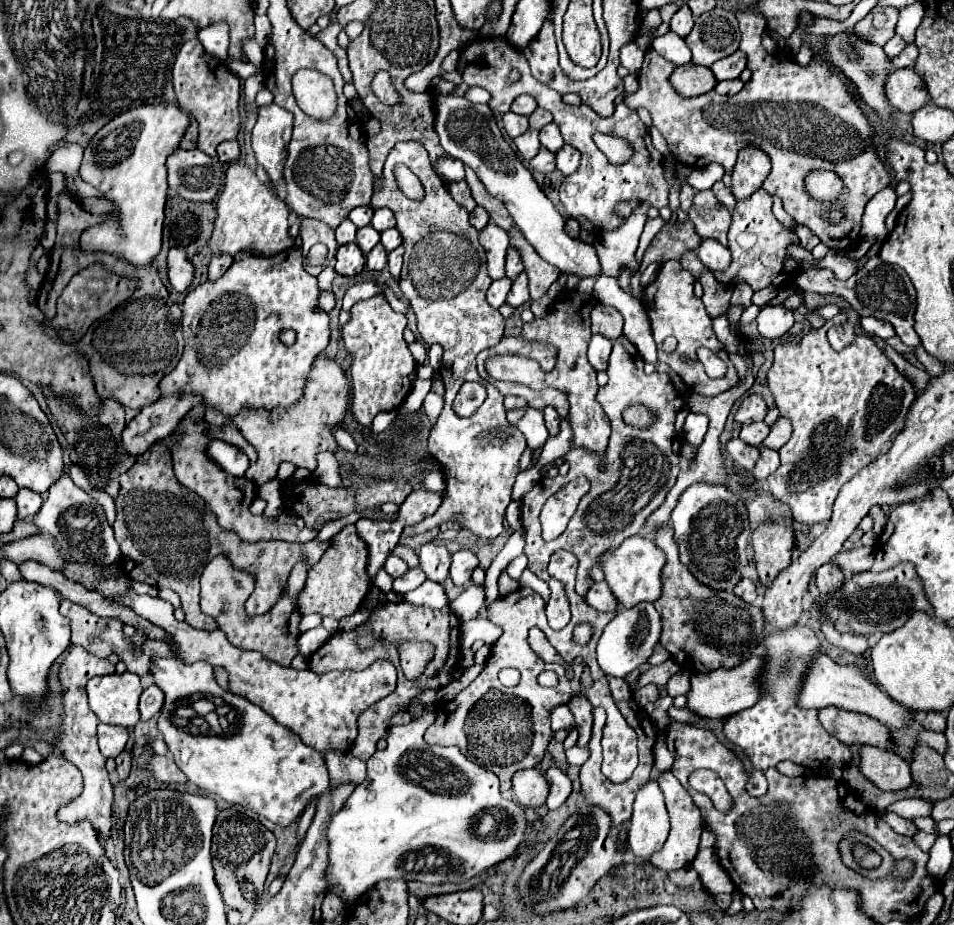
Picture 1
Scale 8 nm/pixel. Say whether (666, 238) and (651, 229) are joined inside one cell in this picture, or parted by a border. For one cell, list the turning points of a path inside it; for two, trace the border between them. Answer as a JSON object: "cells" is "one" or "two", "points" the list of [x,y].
{"cells":"two","points":[[640,262],[655,235],[667,223]]}

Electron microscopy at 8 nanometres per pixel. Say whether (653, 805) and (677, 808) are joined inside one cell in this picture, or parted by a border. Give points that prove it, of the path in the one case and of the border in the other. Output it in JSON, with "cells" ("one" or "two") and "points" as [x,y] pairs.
{"cells":"two","points":[[649,862],[649,859],[655,853],[661,851],[670,831],[670,820],[666,810],[664,795],[658,786],[657,780]]}

